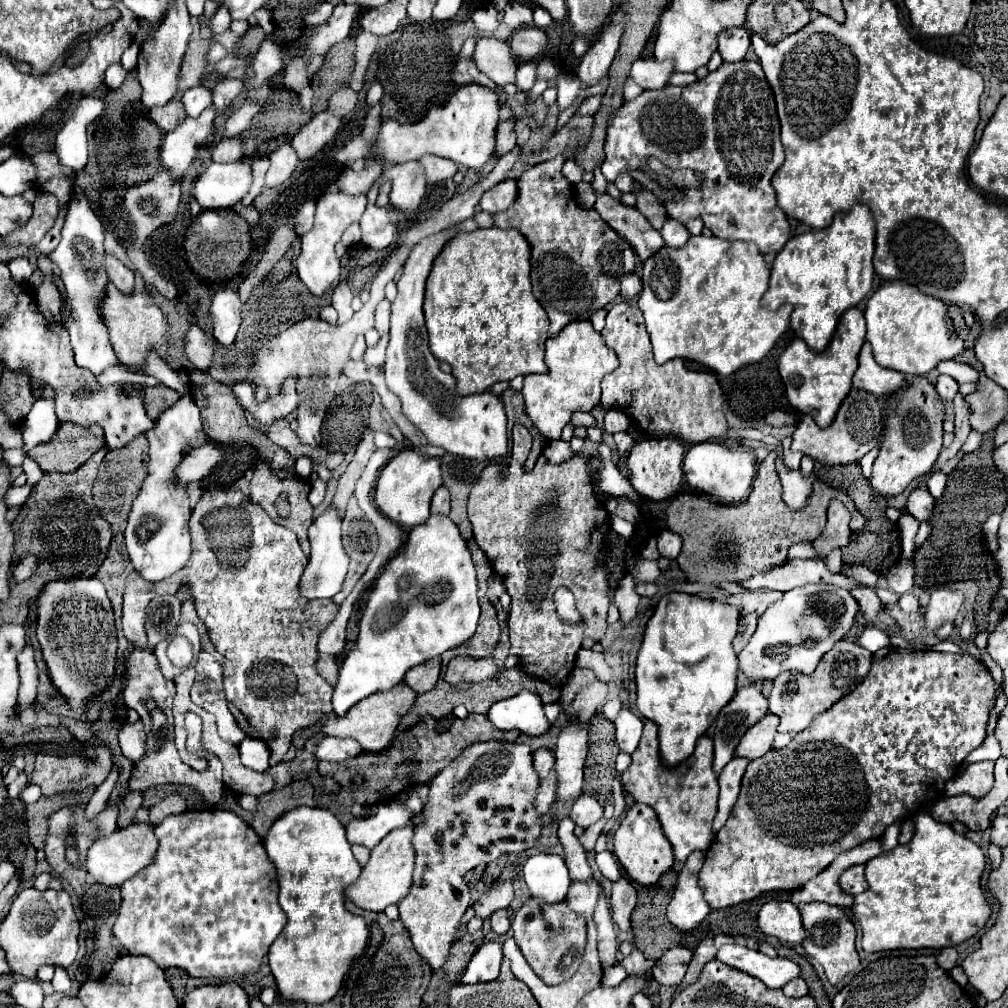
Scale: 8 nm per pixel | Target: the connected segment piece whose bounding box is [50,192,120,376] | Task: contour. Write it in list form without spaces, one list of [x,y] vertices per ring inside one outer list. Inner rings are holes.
[[[76,192],[72,202],[68,204],[68,214],[66,222],[62,228],[62,240],[58,248],[50,254],[50,260],[62,270],[62,282],[66,286],[68,294],[68,304],[72,318],[66,322],[66,328],[70,332],[70,344],[74,350],[74,360],[80,368],[88,368],[92,374],[102,374],[110,366],[120,366],[120,360],[112,352],[112,346],[108,344],[108,336],[104,332],[104,324],[100,324],[98,310],[94,308],[100,296],[104,294],[104,286],[108,284],[107,272],[102,266],[102,254],[104,250],[104,232],[102,224],[92,212],[88,200],[84,198],[82,192]]]

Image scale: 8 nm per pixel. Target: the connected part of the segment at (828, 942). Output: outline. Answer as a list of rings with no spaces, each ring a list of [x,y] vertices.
[[[824,902],[798,904],[798,910],[802,914],[802,924],[806,930],[806,938],[802,942],[804,952],[824,966],[824,972],[826,972],[830,984],[838,984],[846,974],[850,974],[860,964],[860,958],[858,958],[856,946],[854,946],[856,928],[854,928],[848,912],[838,906],[824,904]]]

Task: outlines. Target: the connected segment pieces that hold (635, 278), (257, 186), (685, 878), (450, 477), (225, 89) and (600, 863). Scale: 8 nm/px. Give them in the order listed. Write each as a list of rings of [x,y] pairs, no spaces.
[[[628,272],[628,274],[620,280],[620,298],[624,298],[624,300],[634,300],[640,292],[642,292],[642,280],[640,280],[638,272]]]
[[[260,158],[260,160],[256,160],[254,164],[252,164],[252,188],[250,188],[250,192],[242,198],[242,204],[244,206],[250,206],[252,204],[252,200],[260,194],[260,190],[262,190],[262,186],[264,186],[264,172],[266,172],[266,168],[268,168],[268,160],[266,158]]]
[[[696,850],[692,852],[692,856],[688,856],[686,866],[678,874],[676,890],[668,904],[666,916],[680,930],[694,930],[710,914],[710,906],[696,884],[698,870],[702,868],[702,864],[704,852]]]
[[[444,454],[440,458],[440,468],[442,468],[444,486],[452,494],[450,520],[454,524],[458,524],[462,536],[466,540],[470,540],[472,538],[472,524],[470,524],[470,520],[466,516],[466,502],[468,502],[468,494],[470,494],[474,482],[478,480],[484,464],[468,460],[468,458]]]
[[[222,80],[222,82],[218,82],[214,86],[214,90],[212,90],[216,110],[224,112],[242,90],[244,90],[244,82],[242,80]]]
[[[608,850],[596,854],[596,866],[598,866],[598,870],[602,872],[602,876],[604,876],[606,880],[616,880],[616,878],[620,878],[620,866],[618,866],[614,854],[608,852]]]

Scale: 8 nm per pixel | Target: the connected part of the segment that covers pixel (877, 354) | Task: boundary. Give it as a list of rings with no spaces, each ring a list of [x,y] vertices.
[[[884,282],[868,300],[866,310],[864,310],[864,318],[866,318],[866,340],[872,344],[872,354],[876,358],[876,362],[884,368],[892,368],[904,374],[912,374],[912,376],[922,376],[926,372],[930,372],[932,368],[936,368],[938,362],[942,362],[944,358],[954,358],[964,350],[964,342],[958,338],[952,320],[948,318],[948,308],[942,300],[932,298],[922,294],[918,288],[908,286],[906,282]]]

